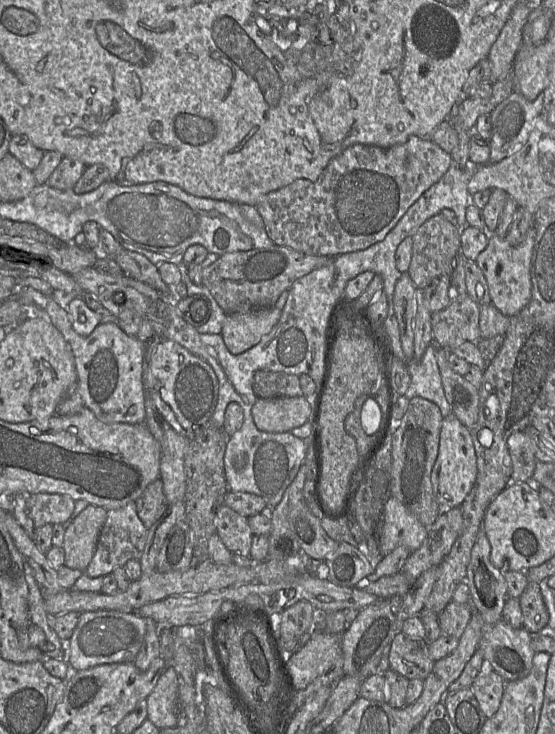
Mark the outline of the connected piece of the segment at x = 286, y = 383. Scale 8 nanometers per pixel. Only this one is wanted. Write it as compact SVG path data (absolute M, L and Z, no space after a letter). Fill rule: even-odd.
M256 371L253 390L261 399L304 396L299 377L285 372Z

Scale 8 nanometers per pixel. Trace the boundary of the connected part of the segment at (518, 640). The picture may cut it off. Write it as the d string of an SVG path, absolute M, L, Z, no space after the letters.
M501 619L493 625L484 624L479 647L492 669L505 681L519 680L526 677L532 668L532 657L534 655L531 648L532 636L525 628L513 628Z

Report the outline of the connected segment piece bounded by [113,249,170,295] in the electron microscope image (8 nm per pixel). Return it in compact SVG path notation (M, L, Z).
M123 249L113 260L126 276L146 283L163 295L170 295L170 286L163 281L158 267L144 255Z

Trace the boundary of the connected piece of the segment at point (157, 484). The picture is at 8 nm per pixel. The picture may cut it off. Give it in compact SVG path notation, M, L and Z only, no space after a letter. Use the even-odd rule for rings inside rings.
M161 478L150 483L136 500L136 510L146 528L158 521L169 507Z

